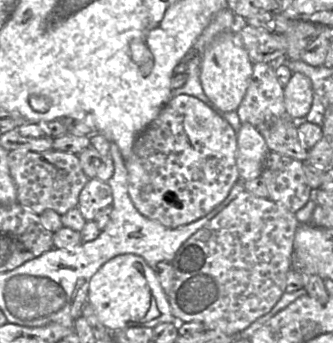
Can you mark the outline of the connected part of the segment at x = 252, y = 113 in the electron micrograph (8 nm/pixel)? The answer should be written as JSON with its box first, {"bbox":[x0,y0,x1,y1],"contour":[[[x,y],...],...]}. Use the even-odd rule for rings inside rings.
{"bbox":[236,63,287,127],"contour":[[[254,63],[245,96],[236,110],[241,123],[256,127],[270,117],[287,117],[284,87],[268,63]]]}

